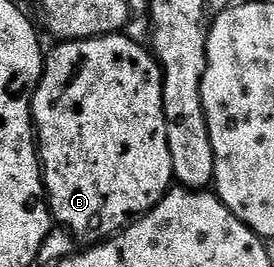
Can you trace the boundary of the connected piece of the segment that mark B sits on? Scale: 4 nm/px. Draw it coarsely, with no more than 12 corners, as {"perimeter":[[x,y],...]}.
{"perimeter":[[128,34],[45,55],[49,212],[81,245],[174,186],[161,64]]}

